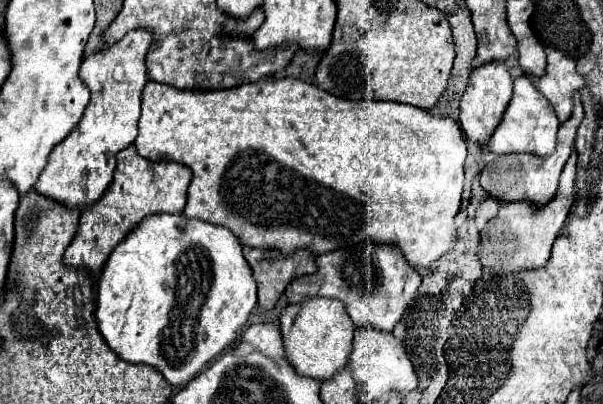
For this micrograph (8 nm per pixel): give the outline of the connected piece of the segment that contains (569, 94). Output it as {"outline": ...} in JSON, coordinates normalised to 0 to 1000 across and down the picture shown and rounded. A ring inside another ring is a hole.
{"outline":[[[907,116],[904,191],[881,191],[881,200],[910,245],[927,300],[944,295],[950,270],[950,230],[970,215],[970,196],[954,176],[954,151],[914,116]]]}

